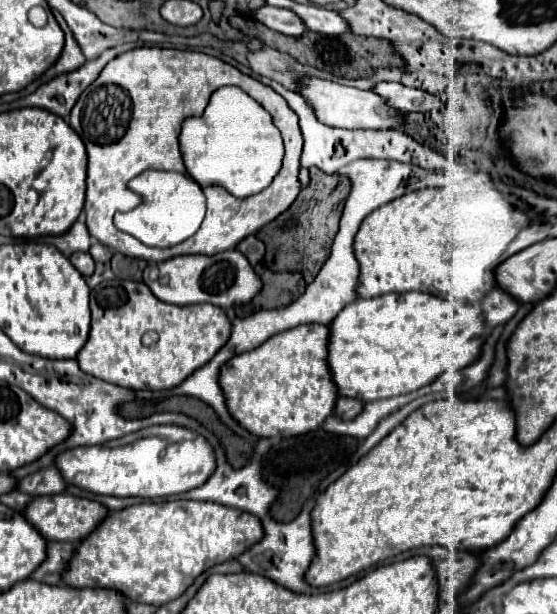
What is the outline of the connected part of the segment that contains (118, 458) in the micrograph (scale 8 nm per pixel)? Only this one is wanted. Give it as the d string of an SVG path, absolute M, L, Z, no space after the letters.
M177 424L151 426L143 438L123 446L99 444L67 450L55 460L55 466L69 484L93 494L117 498L139 496L149 500L163 500L199 488L217 468L213 444L205 436Z

